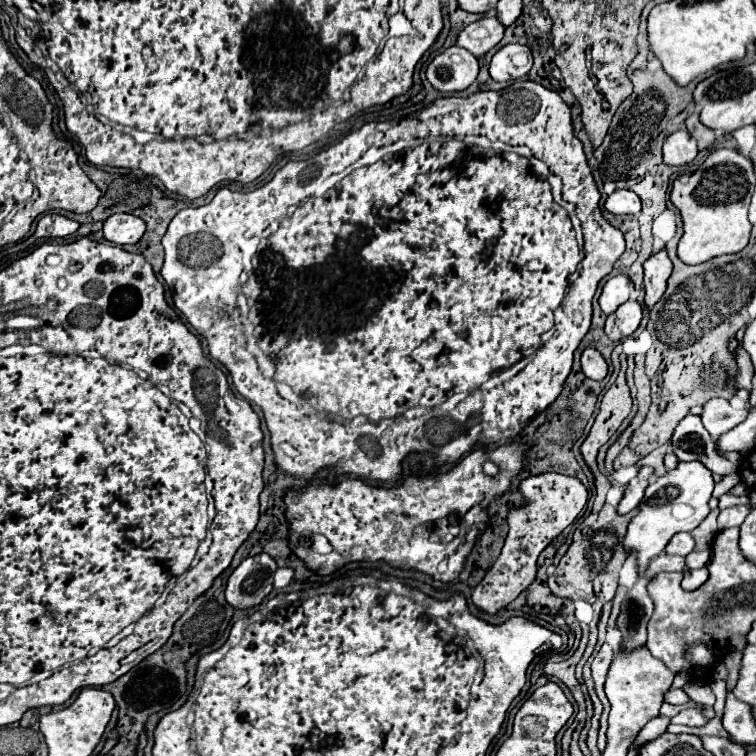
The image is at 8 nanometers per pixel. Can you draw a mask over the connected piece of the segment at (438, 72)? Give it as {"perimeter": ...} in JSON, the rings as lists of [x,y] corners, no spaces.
{"perimeter":[[[452,46],[438,54],[426,70],[428,82],[440,92],[464,92],[478,76],[478,60],[464,48]]]}

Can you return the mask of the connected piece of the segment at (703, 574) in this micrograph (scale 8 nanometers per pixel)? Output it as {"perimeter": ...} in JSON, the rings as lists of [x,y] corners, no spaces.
{"perimeter":[[[706,568],[686,570],[686,572],[684,572],[684,580],[682,580],[682,588],[684,588],[684,590],[696,590],[696,588],[700,588],[706,580],[708,580],[708,570],[706,570]]]}

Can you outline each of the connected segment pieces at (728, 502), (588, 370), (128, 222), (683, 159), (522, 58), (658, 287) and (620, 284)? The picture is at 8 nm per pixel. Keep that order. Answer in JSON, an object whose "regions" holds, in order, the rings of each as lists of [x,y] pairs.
{"regions":[[[[724,494],[724,496],[720,498],[718,508],[720,508],[720,510],[724,510],[724,508],[730,508],[730,506],[736,506],[736,504],[748,504],[748,502],[750,502],[750,496],[748,496],[748,494],[744,494],[744,496],[732,496],[732,494]]],[[[586,348],[582,352],[582,372],[592,380],[602,380],[608,374],[608,364],[596,348]]],[[[112,214],[104,222],[104,238],[112,244],[136,244],[146,232],[146,222],[132,214]]],[[[678,130],[664,140],[664,162],[670,166],[682,166],[696,158],[696,140],[688,130]]],[[[506,44],[500,48],[490,62],[490,76],[496,82],[508,82],[522,78],[532,68],[532,52],[522,44]]],[[[666,248],[652,254],[644,262],[644,286],[646,286],[646,306],[652,308],[666,290],[666,280],[672,274],[672,262],[666,254]]],[[[614,276],[604,284],[602,296],[600,296],[600,308],[604,314],[616,312],[616,308],[630,300],[630,294],[634,292],[634,284],[628,276]]]]}

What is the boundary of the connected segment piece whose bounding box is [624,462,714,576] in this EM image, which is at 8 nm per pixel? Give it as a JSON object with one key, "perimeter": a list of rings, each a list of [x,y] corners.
{"perimeter":[[[680,462],[676,470],[670,470],[654,484],[646,488],[644,500],[640,504],[640,512],[630,520],[628,534],[624,538],[626,552],[636,554],[638,574],[644,576],[652,558],[660,556],[670,542],[670,538],[678,532],[692,532],[710,512],[708,500],[714,490],[712,472],[704,468],[700,462]]]}

